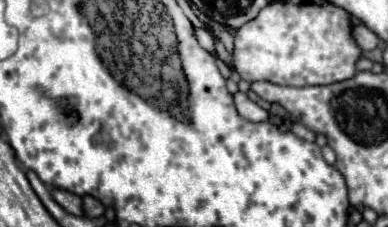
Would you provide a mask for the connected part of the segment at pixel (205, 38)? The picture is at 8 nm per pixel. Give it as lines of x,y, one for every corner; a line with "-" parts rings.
196,29
196,37
198,37
198,43
200,43
206,51
210,51
212,55
216,55
216,49
214,49
214,37
212,37
206,29

